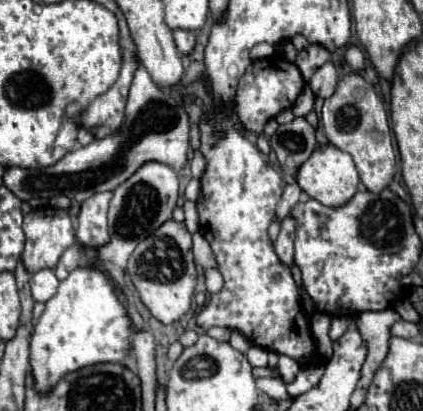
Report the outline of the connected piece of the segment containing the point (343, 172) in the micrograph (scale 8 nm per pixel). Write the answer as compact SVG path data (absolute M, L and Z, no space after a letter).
M326 144L314 150L314 154L300 166L298 184L310 198L322 202L324 206L342 206L356 194L360 186L360 176L358 176L358 170L350 154L338 150L332 144Z

